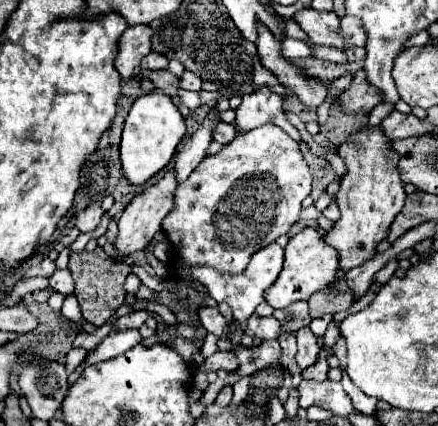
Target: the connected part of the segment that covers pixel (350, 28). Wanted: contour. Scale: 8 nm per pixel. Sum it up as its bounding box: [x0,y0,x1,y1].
[340,16,364,50]

